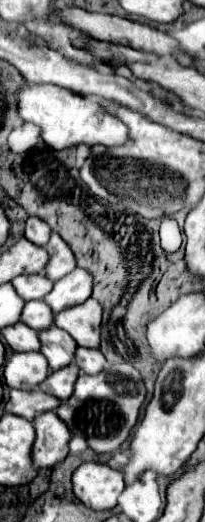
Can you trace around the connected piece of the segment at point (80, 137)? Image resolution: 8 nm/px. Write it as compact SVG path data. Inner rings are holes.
M23 84L17 90L17 114L25 122L33 122L41 128L41 138L55 150L63 150L75 144L103 144L115 146L129 140L127 126L115 116L107 114L95 96L81 96L67 88L53 84Z

